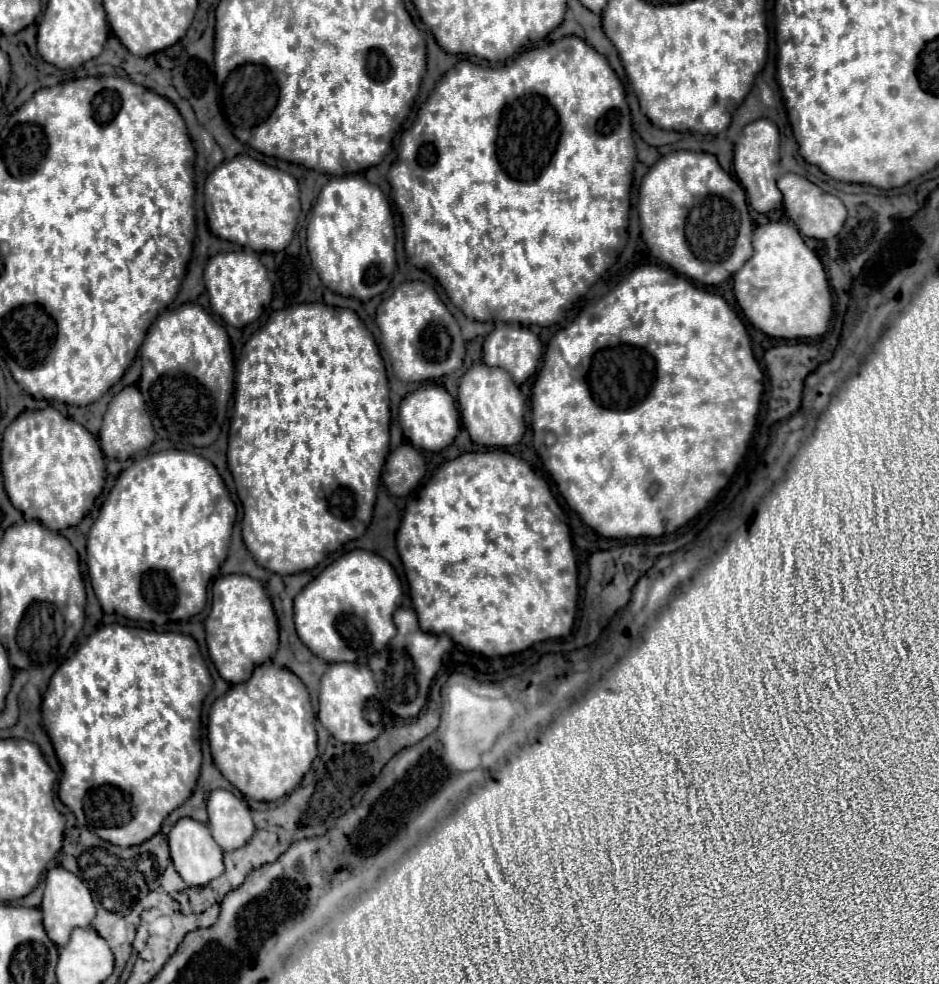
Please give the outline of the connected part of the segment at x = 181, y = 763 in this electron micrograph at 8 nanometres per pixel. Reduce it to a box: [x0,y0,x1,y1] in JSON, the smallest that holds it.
[42,623,212,847]

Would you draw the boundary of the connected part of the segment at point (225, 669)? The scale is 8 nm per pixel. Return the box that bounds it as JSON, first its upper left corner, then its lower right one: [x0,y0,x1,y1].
[204,575,278,683]

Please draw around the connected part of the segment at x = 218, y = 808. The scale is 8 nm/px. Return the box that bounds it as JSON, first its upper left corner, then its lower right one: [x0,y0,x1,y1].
[208,789,254,851]

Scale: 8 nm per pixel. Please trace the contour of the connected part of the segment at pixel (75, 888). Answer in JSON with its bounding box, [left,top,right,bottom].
[44,867,96,945]

